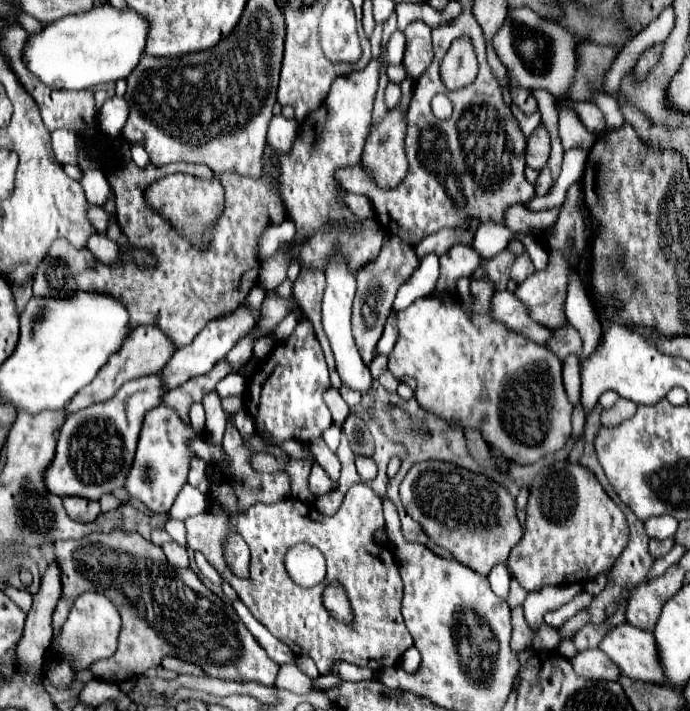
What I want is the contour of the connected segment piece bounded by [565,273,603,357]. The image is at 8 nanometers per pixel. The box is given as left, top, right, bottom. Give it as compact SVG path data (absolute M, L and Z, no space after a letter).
M575 273L569 281L565 307L567 307L567 317L569 317L571 325L581 333L581 339L583 339L583 351L579 357L587 357L599 343L603 327L601 327L601 321L589 301L585 287L581 285L579 273Z

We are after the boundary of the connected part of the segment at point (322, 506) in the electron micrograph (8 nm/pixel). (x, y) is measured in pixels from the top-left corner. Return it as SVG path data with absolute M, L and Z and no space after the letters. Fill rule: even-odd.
M333 489L333 491L317 497L315 505L317 505L317 509L323 515L335 515L337 509L339 509L339 505L341 505L341 501L343 501L343 493L339 489Z

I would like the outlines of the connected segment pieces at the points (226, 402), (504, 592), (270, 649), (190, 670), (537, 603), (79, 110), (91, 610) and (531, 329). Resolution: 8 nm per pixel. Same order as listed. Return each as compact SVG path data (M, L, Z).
M231 395L231 397L225 397L225 399L223 399L223 409L225 409L225 413L227 413L227 425L231 425L231 429L233 429L235 425L231 423L229 415L231 415L233 411L241 409L241 407L243 407L243 399L241 399L241 397L235 397L235 395Z
M497 563L491 573L487 575L489 583L491 583L491 589L493 593L497 593L499 597L507 599L509 597L509 573L507 573L507 567L505 563Z
M235 601L233 607L235 607L237 615L241 617L241 621L247 625L247 629L253 633L253 637L265 647L267 655L269 655L275 663L285 665L285 663L293 663L293 661L295 661L295 655L291 653L291 649L289 649L285 643L281 643L277 637L273 637L273 635L251 615L251 611L249 611L241 601Z
M165 657L163 663L161 663L165 669L169 671L175 671L175 673L187 673L187 675L203 675L203 671L193 665L193 663L187 663L187 661L181 661L181 659L175 659L175 657Z
M581 583L545 585L543 589L527 595L527 599L523 603L524 615L527 617L527 621L531 623L531 627L537 629L547 611L559 609L562 605L569 603L571 599L575 599L581 591L583 591Z
M35 81L35 103L43 105L41 117L49 131L69 129L73 133L81 133L87 139L97 135L95 123L95 101L93 91L57 91L41 81Z
M83 593L77 597L67 623L63 625L63 631L57 643L51 645L51 649L69 653L73 657L71 667L75 671L81 671L87 669L93 661L111 657L115 653L119 641L119 629L121 629L121 619L115 605L111 605L111 601L107 601L107 597L99 593Z
M497 291L497 297L491 299L489 313L491 313L493 321L503 323L509 331L523 333L525 337L533 339L535 343L543 345L551 337L551 329L531 321L527 317L527 311L523 309L523 305L519 305L517 297L513 297L513 293L509 293L509 291Z

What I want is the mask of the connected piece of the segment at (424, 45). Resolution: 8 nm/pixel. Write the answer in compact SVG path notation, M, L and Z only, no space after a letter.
M417 20L405 29L406 47L403 67L407 75L419 79L419 75L433 63L431 28Z

